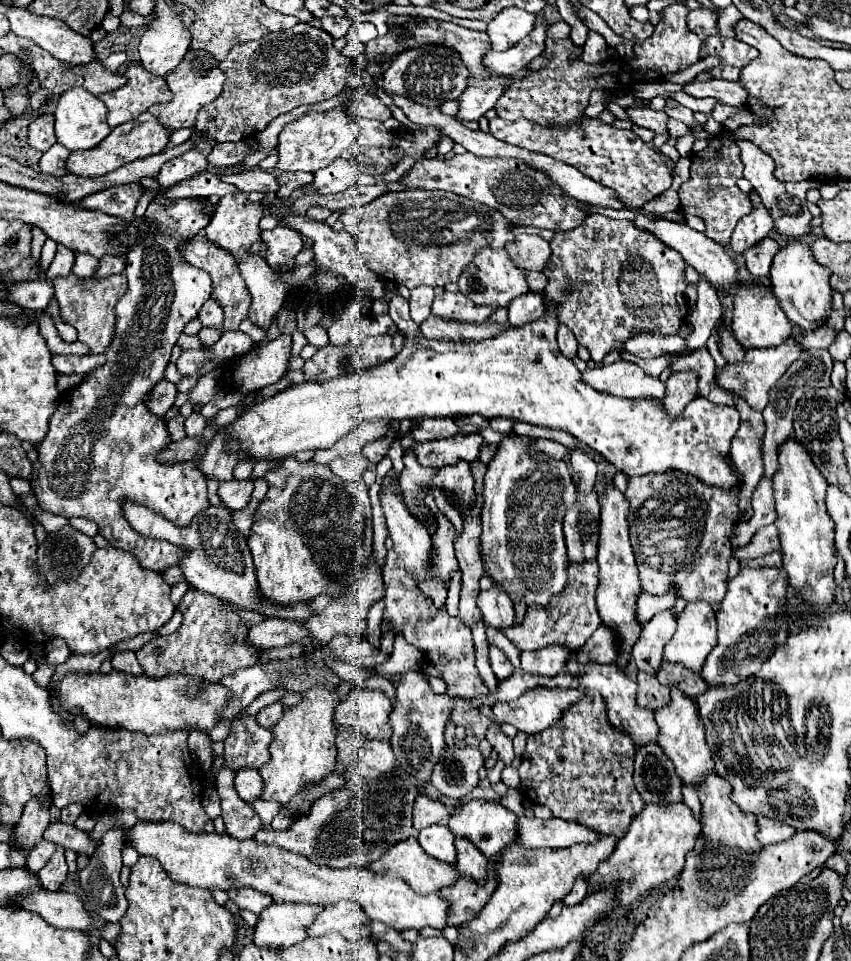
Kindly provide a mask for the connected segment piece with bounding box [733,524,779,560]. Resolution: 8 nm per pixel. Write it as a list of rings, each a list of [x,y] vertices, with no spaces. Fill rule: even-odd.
[[[773,524],[761,528],[755,532],[755,536],[751,538],[751,542],[743,548],[735,548],[733,554],[739,558],[739,560],[747,560],[747,558],[759,558],[759,556],[765,556],[773,550],[779,550],[779,536],[777,536],[777,528]]]

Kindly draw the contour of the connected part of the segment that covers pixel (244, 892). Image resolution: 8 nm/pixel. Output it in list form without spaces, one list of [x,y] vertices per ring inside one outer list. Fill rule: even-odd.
[[[231,888],[229,900],[233,900],[239,908],[251,910],[255,914],[259,914],[263,908],[267,908],[273,902],[273,898],[269,894],[253,890],[253,888]]]

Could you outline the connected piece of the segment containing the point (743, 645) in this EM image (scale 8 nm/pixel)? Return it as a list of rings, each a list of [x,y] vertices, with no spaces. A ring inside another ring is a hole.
[[[741,568],[735,578],[727,584],[727,594],[721,600],[717,612],[717,638],[719,644],[707,656],[701,676],[709,684],[735,684],[747,676],[759,672],[763,662],[781,646],[789,636],[789,618],[785,612],[787,602],[787,576],[781,568]]]

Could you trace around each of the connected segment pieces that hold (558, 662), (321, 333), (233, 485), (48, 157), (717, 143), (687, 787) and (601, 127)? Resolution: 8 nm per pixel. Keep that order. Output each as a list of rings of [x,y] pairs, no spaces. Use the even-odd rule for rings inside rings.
[[[545,646],[533,652],[521,652],[521,670],[553,678],[563,670],[569,650],[563,646]]]
[[[313,326],[313,328],[309,328],[309,330],[303,330],[303,334],[305,334],[305,338],[307,338],[307,342],[309,344],[313,344],[315,348],[323,348],[323,346],[327,346],[329,344],[329,336],[327,336],[327,330],[323,328],[323,326]]]
[[[227,480],[219,486],[219,498],[221,502],[231,510],[243,510],[253,494],[253,482],[251,480]]]
[[[55,144],[51,146],[43,156],[41,156],[41,162],[39,162],[39,170],[43,174],[49,174],[49,176],[55,176],[55,178],[63,178],[69,174],[67,170],[67,158],[69,158],[71,152],[67,152],[67,148],[63,148],[61,144]]]
[[[717,134],[713,136],[713,140],[707,144],[705,150],[691,154],[691,176],[679,188],[683,210],[687,214],[699,216],[705,222],[705,236],[717,240],[719,244],[729,242],[735,222],[747,212],[751,212],[747,194],[741,194],[736,183],[743,177],[743,170],[744,166],[739,162],[739,148],[731,140]]]
[[[683,784],[683,802],[697,814],[701,816],[701,804],[697,798],[697,790],[691,784]]]
[[[493,118],[489,120],[489,132],[519,148],[547,154],[555,160],[571,164],[595,182],[613,188],[623,204],[631,208],[641,208],[649,200],[661,196],[673,180],[659,152],[641,142],[641,138],[635,136],[631,130],[617,130],[609,124],[603,124],[601,120],[589,120],[585,126],[568,124],[567,128],[539,128],[539,124],[531,124],[529,120]]]

